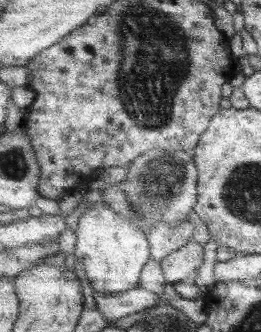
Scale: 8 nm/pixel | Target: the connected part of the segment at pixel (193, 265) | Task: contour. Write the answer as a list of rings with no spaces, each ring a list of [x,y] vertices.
[[[196,241],[185,243],[162,261],[162,269],[170,284],[191,279],[205,263],[205,247]]]

